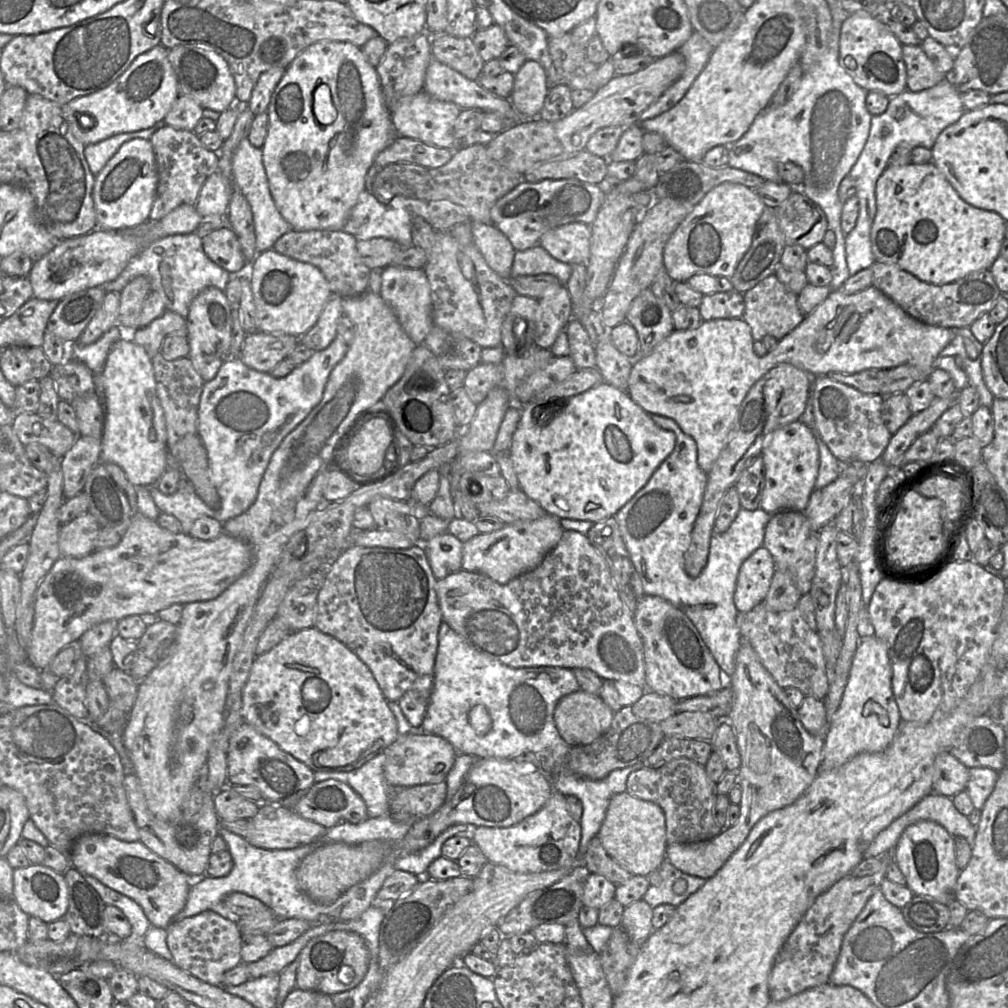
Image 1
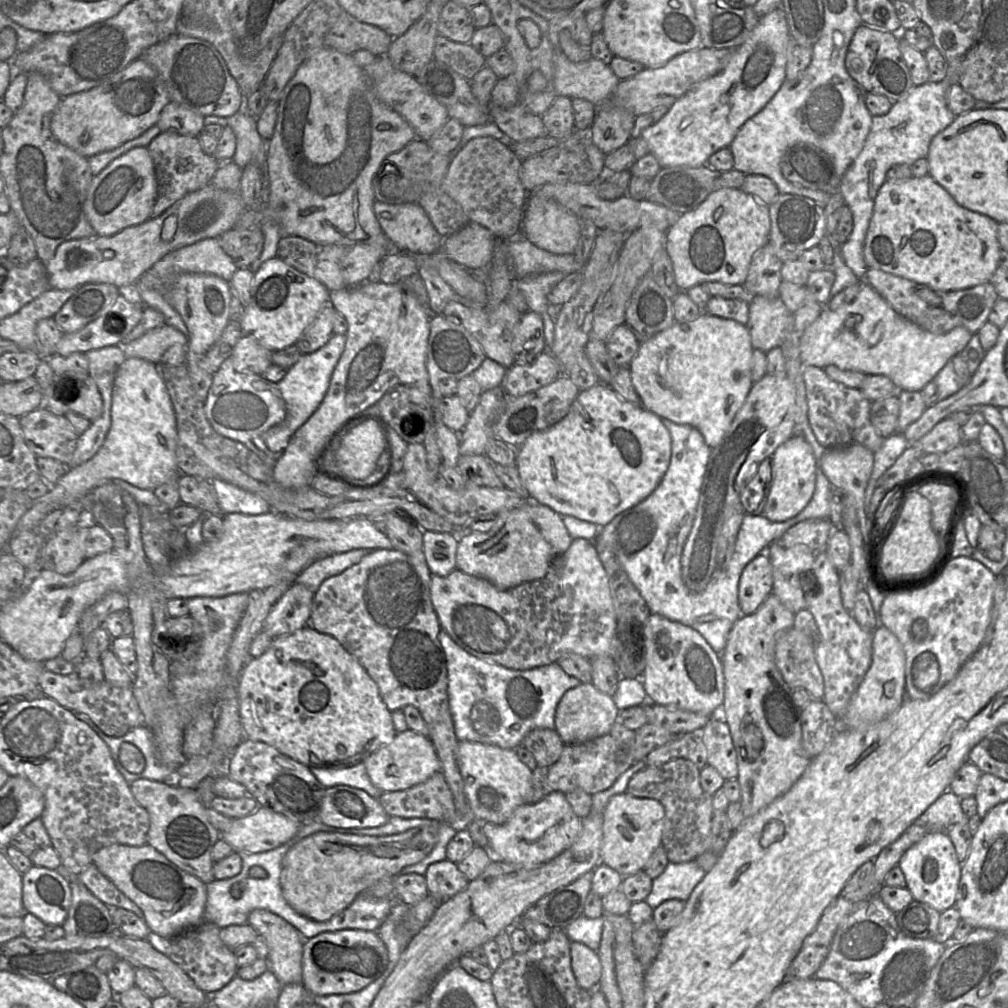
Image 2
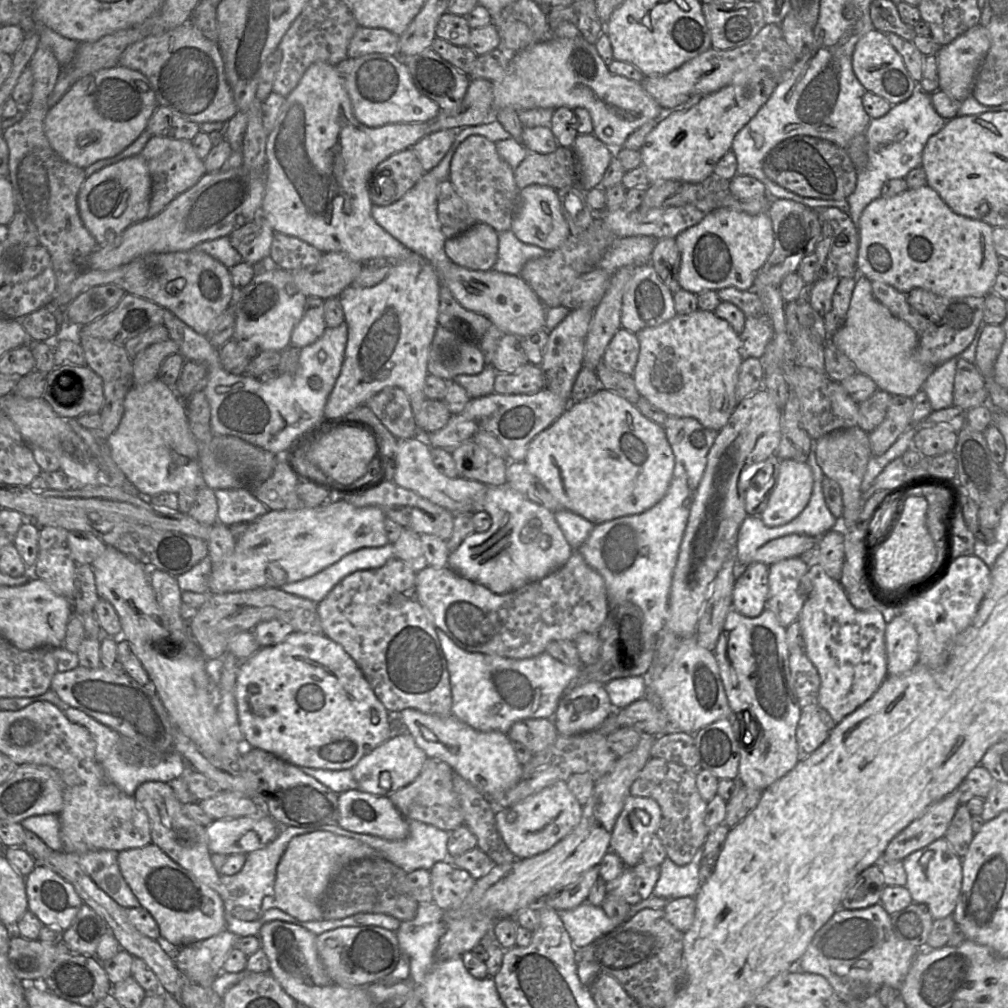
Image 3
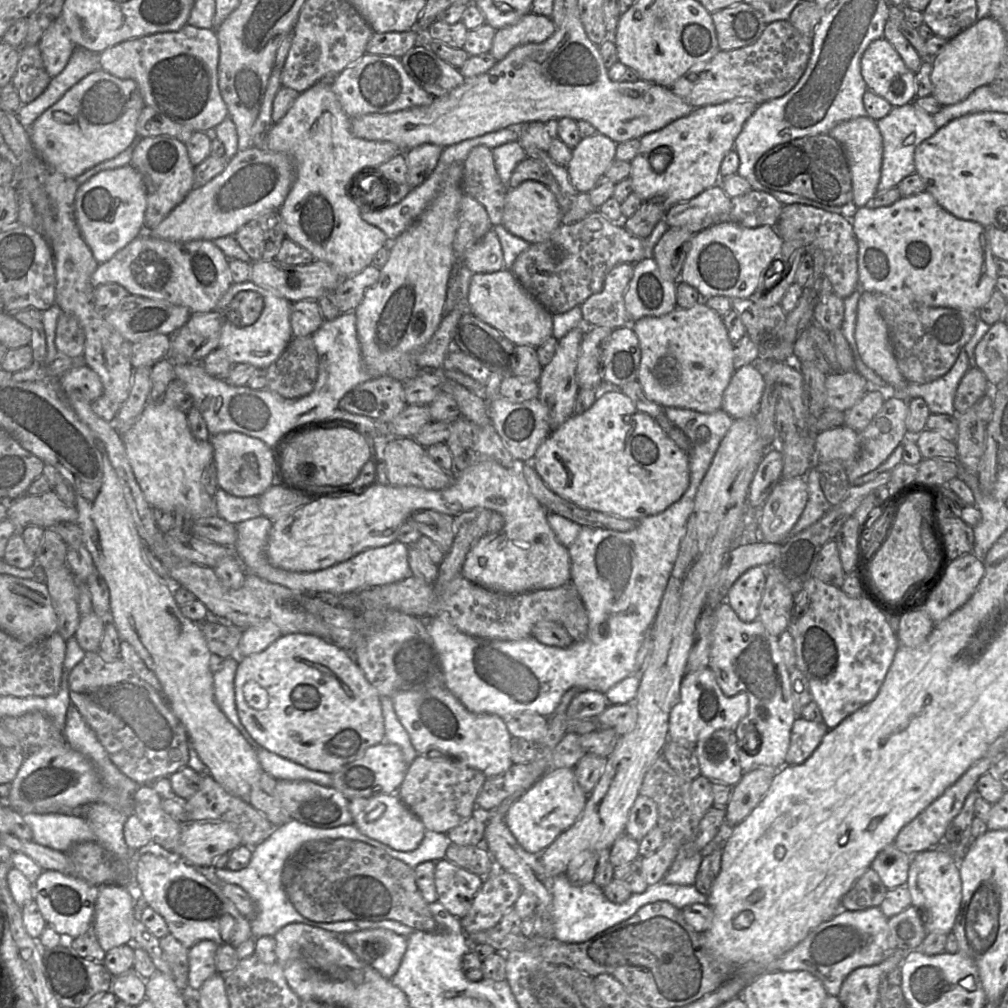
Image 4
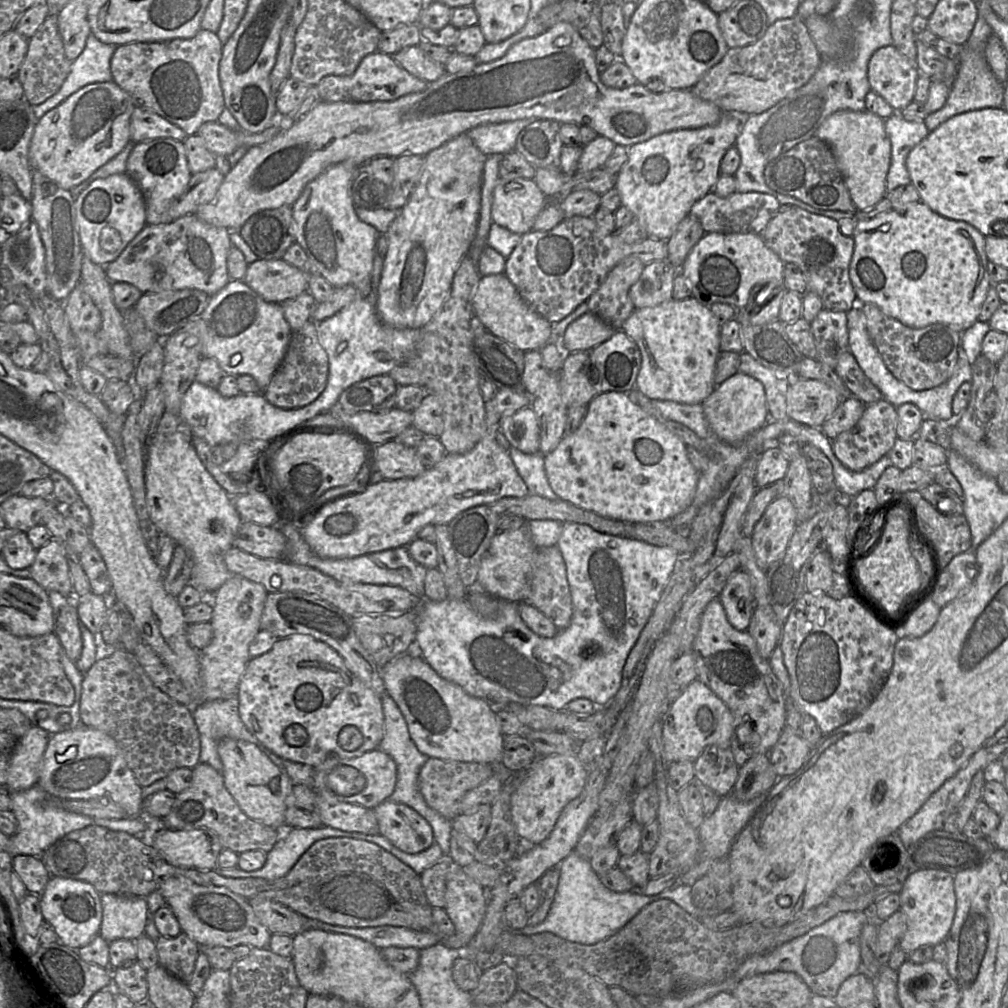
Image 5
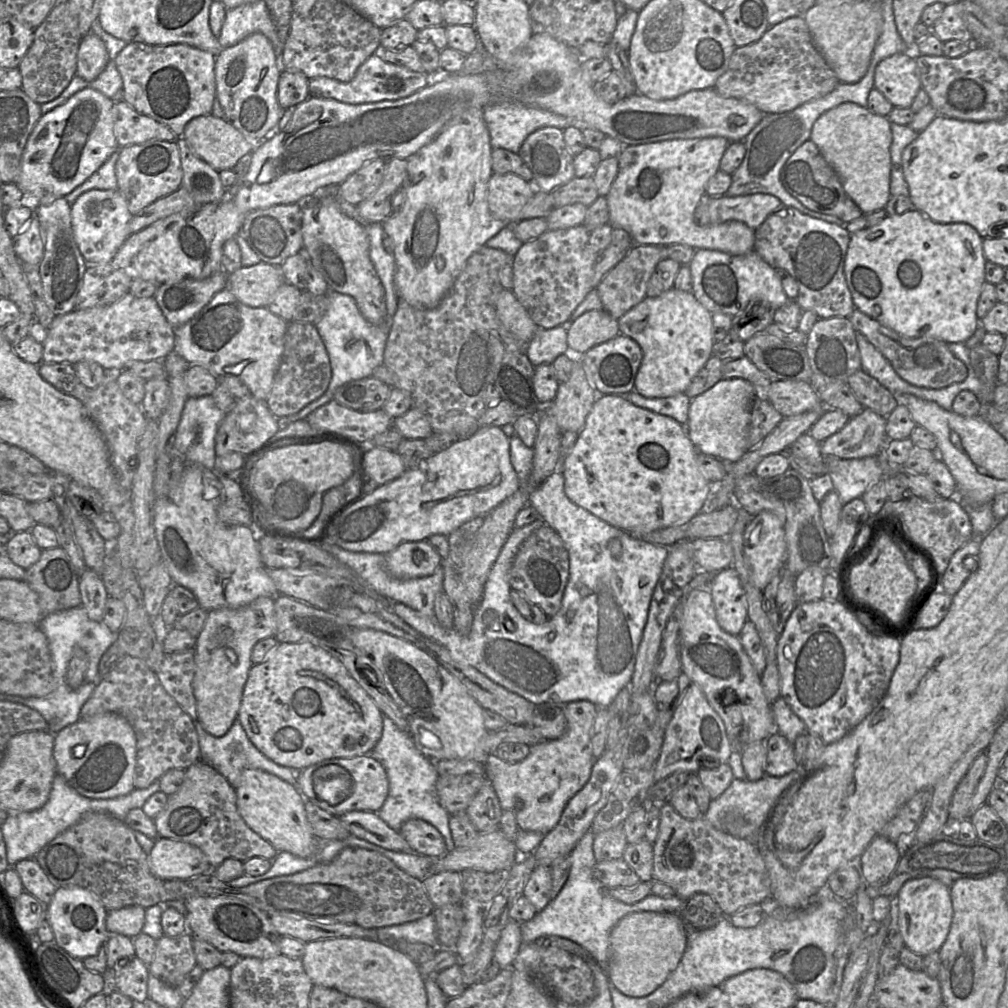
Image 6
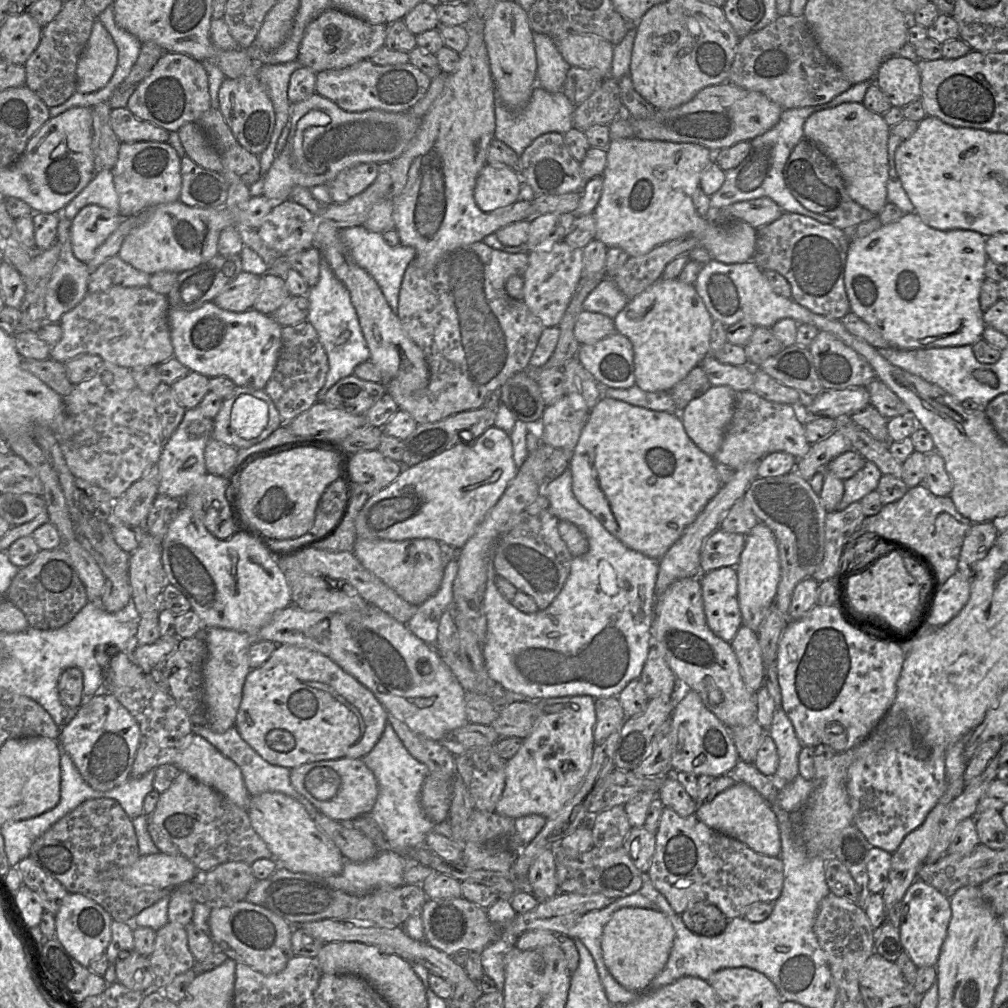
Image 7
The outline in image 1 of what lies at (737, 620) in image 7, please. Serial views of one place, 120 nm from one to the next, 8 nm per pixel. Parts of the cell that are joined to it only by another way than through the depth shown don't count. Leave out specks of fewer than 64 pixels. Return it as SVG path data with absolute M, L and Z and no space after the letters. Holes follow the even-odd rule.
M764 546L742 563L734 593L734 604L739 612L748 612L764 601L775 570L773 557Z

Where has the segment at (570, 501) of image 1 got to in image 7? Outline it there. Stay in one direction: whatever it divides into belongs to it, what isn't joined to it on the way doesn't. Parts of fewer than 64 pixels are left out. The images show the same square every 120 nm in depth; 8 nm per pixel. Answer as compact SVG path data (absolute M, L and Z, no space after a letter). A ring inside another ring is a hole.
M601 397L591 409L579 441L572 452L569 469L572 473L572 492L577 501L626 547L657 560L660 560L665 555L707 503L717 494L721 485L724 485L720 483L717 477L714 458L701 451L689 438L678 413L654 411L608 397Z

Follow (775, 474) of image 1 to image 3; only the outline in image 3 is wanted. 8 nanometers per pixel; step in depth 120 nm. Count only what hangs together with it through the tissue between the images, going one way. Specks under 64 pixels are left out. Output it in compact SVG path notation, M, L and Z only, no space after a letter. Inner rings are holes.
M781 460L776 485L760 517L767 527L783 526L795 519L808 505L814 486L807 462Z

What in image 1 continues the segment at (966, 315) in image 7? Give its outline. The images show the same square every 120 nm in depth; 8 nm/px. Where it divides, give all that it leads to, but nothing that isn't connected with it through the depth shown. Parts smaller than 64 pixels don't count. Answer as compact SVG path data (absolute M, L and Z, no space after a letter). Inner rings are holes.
M933 162L888 165L876 183L876 215L871 228L872 252L877 262L896 265L920 280L944 285L971 272L991 268L1000 255L1007 222L996 212L974 207L963 200Z

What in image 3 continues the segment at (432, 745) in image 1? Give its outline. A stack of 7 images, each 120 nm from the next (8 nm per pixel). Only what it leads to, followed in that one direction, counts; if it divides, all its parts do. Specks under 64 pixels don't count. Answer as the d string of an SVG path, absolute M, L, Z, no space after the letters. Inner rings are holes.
M405 731L393 734L387 741L365 755L351 771L357 783L357 790L376 796L389 796L412 783L420 774L427 758L413 737Z

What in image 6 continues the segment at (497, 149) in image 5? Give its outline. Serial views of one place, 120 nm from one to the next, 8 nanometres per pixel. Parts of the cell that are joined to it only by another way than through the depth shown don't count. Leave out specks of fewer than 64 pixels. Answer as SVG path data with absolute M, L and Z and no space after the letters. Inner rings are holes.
M517 102L488 106L484 109L483 118L489 130L492 148L503 148L513 153L518 153L526 138L540 128L555 127L565 130L569 126L574 126L571 118Z

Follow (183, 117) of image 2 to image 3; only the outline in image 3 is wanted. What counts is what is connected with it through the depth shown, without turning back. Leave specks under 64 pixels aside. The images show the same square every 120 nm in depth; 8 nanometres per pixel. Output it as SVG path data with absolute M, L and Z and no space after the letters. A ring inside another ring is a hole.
M157 106L148 121L146 130L152 136L191 141L200 131L200 125L180 118L165 106Z

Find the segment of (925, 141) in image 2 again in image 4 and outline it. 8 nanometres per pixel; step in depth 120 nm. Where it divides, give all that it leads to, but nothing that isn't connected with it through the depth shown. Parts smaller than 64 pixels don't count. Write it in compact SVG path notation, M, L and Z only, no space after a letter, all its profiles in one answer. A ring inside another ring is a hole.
M913 102L893 107L888 115L876 123L883 138L881 177L877 186L877 193L882 193L896 187L905 177L916 172L915 150L921 142L934 135L938 128L933 115L920 109Z

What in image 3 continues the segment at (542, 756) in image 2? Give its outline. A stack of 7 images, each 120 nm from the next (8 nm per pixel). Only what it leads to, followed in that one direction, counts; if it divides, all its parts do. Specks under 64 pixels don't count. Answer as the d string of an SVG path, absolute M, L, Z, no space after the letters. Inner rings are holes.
M525 719L512 725L508 731L512 742L519 742L534 754L552 745L559 733L552 719Z

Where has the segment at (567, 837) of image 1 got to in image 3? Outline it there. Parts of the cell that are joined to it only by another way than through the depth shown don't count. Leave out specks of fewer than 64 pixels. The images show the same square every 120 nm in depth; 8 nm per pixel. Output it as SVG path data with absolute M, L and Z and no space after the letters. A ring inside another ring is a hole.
M558 781L510 807L497 808L495 819L505 844L521 860L552 848L576 828L582 815L583 806L568 789L567 781Z

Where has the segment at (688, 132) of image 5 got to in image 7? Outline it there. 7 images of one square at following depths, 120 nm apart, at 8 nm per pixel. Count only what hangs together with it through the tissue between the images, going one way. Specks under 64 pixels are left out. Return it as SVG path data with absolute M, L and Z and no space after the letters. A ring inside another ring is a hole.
M625 138L613 140L607 150L607 165L602 174L603 191L594 211L596 221L595 239L607 247L619 247L629 257L647 254L655 247L677 240L684 236L698 239L700 247L724 264L745 263L753 260L757 230L739 220L713 221L698 215L693 196L700 188L700 179L714 160L712 151L693 143L674 143L669 141L641 140Z

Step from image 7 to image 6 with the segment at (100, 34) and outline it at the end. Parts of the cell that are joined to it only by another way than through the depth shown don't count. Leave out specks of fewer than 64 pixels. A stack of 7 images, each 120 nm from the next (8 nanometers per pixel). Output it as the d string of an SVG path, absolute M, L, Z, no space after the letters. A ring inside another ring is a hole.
M88 33L82 38L79 46L76 75L91 82L103 72L108 60L109 55L103 40Z

